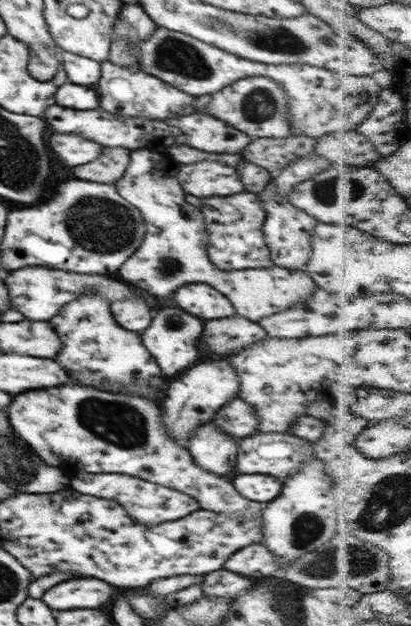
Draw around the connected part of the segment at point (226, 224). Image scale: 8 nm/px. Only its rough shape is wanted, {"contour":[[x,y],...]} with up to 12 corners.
{"contour":[[255,193],[201,199],[215,267],[275,266]]}

